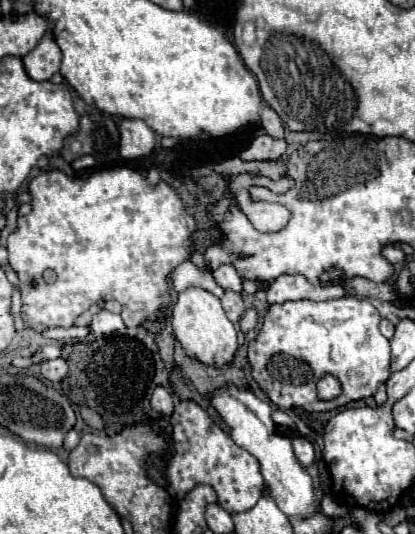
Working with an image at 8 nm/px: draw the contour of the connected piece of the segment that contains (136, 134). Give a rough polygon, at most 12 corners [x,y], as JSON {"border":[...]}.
{"border":[[143,120],[119,122],[123,160],[143,158],[155,148],[155,132]]}

